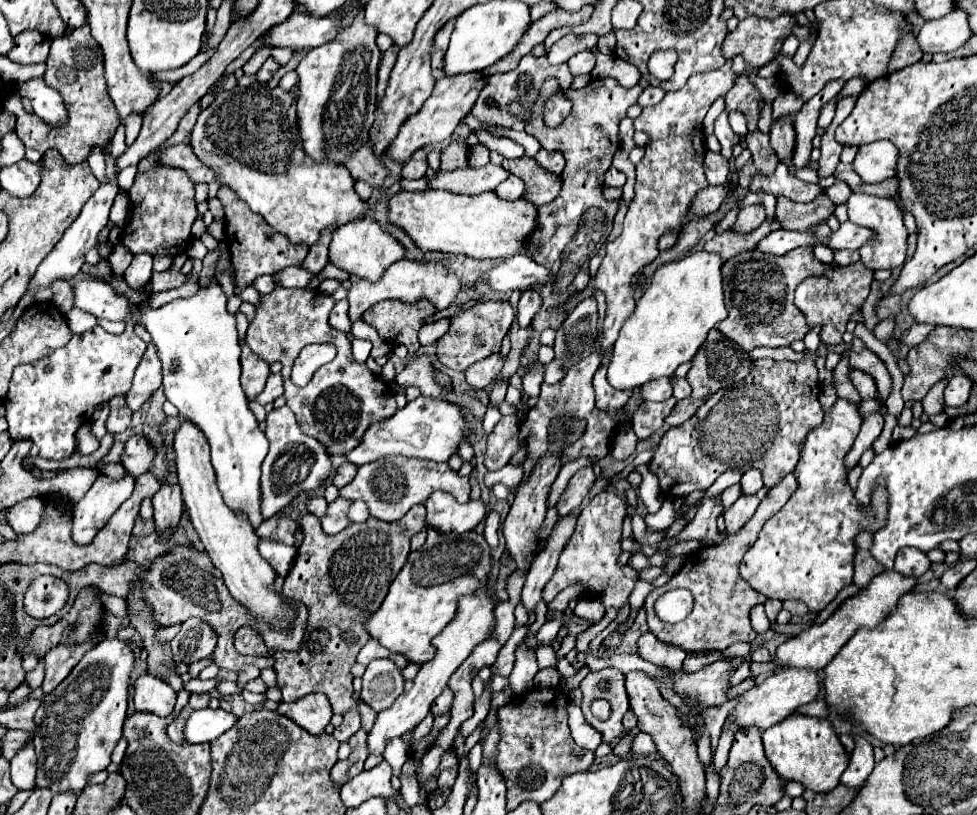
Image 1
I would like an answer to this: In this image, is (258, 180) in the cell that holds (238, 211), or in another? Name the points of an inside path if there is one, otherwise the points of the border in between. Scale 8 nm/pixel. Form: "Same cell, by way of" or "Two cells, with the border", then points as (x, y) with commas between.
Two cells, with the border (223, 185), (232, 188), (239, 195), (239, 198), (242, 198), (249, 205), (253, 212), (261, 215), (262, 219), (266, 220)

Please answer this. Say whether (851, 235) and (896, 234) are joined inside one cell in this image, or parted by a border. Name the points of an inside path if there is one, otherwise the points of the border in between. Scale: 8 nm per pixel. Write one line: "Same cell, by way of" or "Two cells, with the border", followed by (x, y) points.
Two cells, with the border (849, 220), (853, 224), (870, 228), (870, 231), (874, 233), (874, 237), (858, 250)

